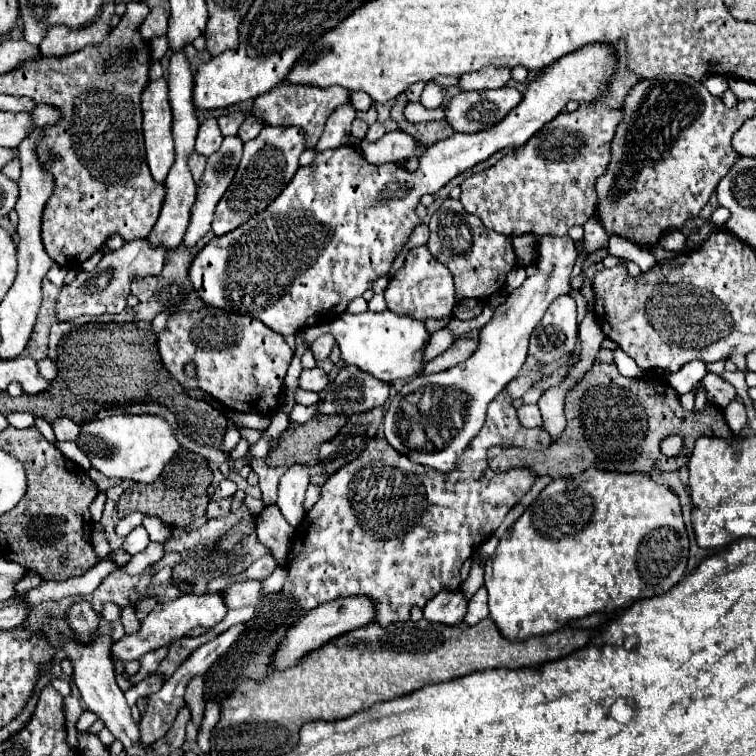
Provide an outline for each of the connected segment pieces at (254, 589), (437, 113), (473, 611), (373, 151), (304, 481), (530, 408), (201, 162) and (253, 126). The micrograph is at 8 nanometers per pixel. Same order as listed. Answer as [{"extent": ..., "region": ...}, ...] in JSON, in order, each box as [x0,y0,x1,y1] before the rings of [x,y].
[{"extent":[225,580,263,608],"region":[[[257,580],[233,584],[225,588],[225,602],[229,608],[245,608],[245,606],[257,606],[263,598],[263,586]]]},{"extent":[405,102,443,122],"region":[[[409,102],[405,106],[405,118],[409,122],[427,122],[427,120],[441,120],[443,118],[443,108],[435,108],[435,110],[427,110],[425,106],[421,106],[421,102]]]},{"extent":[467,588,489,624],"region":[[[479,588],[475,596],[469,600],[469,610],[467,610],[467,624],[477,624],[483,618],[489,618],[489,608],[487,608],[487,590]]]},{"extent":[355,130,427,164],"region":[[[401,130],[387,132],[375,144],[363,140],[355,148],[371,164],[385,164],[385,162],[401,162],[401,160],[409,160],[409,158],[421,158],[427,150],[427,146],[421,146],[419,140],[415,140],[413,136],[409,136]]]},{"extent":[277,466,309,526],"region":[[[291,466],[279,482],[277,506],[289,524],[297,526],[303,516],[303,498],[309,486],[309,474],[303,466]]]},{"extent":[517,404,541,428],"region":[[[525,404],[517,410],[517,416],[519,416],[519,422],[525,426],[525,428],[535,428],[535,426],[541,426],[541,414],[539,414],[539,408],[537,404]]]},{"extent":[189,154,207,184],"region":[[[193,154],[193,156],[191,156],[189,166],[191,166],[191,172],[193,172],[195,184],[201,182],[201,174],[203,174],[203,170],[205,170],[205,164],[207,164],[207,158],[203,158],[201,154]]]},{"extent":[237,112,265,142],"region":[[[249,112],[247,118],[245,118],[245,122],[243,122],[243,126],[241,126],[241,130],[237,134],[239,134],[239,138],[243,142],[249,142],[249,140],[253,140],[261,132],[263,126],[265,126],[263,120],[259,120],[257,116],[253,116],[253,112]]]}]

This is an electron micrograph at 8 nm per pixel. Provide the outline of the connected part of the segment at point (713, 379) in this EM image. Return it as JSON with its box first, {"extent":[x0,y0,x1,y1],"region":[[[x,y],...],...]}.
{"extent":[693,372,737,408],"region":[[[707,372],[707,374],[703,376],[703,380],[695,384],[693,394],[699,394],[701,390],[705,390],[707,402],[711,402],[711,404],[715,404],[715,406],[719,406],[719,408],[725,408],[725,406],[737,396],[735,388],[733,388],[727,380],[723,380],[723,378],[717,376],[717,374],[711,374],[711,372]]]}

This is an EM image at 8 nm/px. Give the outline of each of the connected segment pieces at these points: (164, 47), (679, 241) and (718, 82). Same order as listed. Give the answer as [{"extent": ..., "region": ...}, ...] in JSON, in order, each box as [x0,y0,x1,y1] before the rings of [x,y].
[{"extent":[150,37,169,60],"region":[[[155,37],[153,40],[151,40],[150,47],[152,59],[160,60],[169,50],[167,37]]]},{"extent":[659,230,685,250],"region":[[[669,230],[661,236],[659,244],[665,248],[665,250],[683,250],[685,248],[685,236],[679,232],[679,230]]]},{"extent":[701,76,729,98],"region":[[[705,76],[701,82],[703,82],[703,86],[705,86],[711,94],[715,94],[717,98],[721,98],[721,96],[725,94],[725,90],[729,88],[729,82],[727,82],[725,76]]]}]

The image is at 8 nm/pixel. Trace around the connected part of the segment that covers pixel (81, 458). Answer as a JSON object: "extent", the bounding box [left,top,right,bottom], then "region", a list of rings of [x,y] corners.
{"extent":[55,442,91,468],"region":[[[55,442],[55,448],[65,456],[65,458],[69,458],[69,460],[73,460],[73,462],[77,462],[81,468],[91,468],[91,462],[89,462],[89,458],[77,448],[77,444],[75,442]]]}

